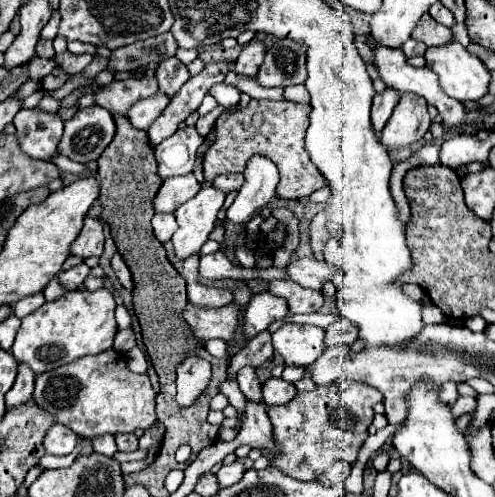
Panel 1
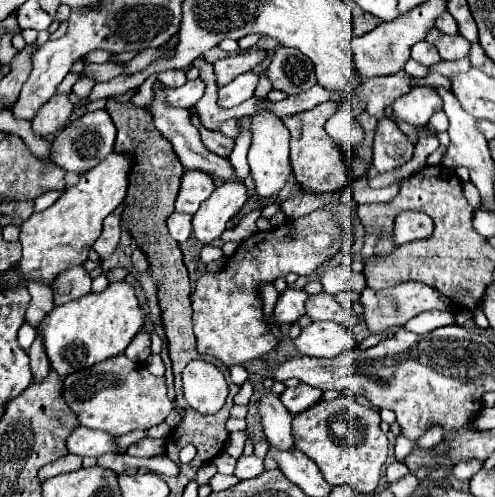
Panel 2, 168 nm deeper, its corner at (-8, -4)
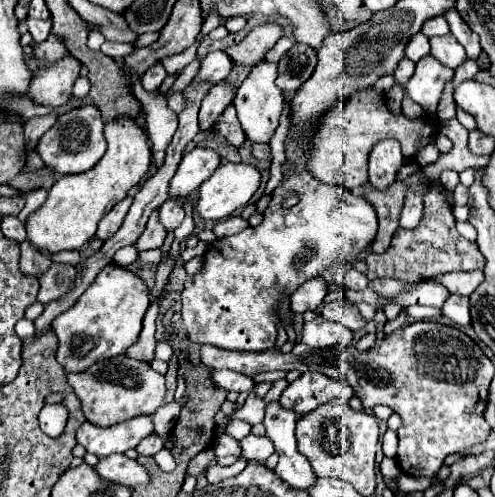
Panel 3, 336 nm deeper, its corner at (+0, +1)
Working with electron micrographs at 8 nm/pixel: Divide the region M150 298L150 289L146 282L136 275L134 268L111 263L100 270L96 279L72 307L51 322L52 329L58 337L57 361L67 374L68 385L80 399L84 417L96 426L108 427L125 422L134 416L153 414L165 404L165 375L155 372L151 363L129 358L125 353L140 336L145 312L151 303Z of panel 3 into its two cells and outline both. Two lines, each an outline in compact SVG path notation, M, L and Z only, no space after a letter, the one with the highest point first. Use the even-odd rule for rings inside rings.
M115 263L104 266L76 303L51 322L58 337L56 358L64 372L85 372L99 360L125 354L140 336L150 298L150 289L134 268Z
M126 353L99 360L85 372L67 374L67 382L80 399L87 421L100 427L125 422L134 416L153 414L165 404L165 375L152 369L151 363L129 358Z

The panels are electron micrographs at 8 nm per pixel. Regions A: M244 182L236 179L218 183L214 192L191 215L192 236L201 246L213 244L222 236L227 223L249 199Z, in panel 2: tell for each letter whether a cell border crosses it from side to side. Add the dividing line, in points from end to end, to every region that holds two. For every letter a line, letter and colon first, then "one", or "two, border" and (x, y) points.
A: one

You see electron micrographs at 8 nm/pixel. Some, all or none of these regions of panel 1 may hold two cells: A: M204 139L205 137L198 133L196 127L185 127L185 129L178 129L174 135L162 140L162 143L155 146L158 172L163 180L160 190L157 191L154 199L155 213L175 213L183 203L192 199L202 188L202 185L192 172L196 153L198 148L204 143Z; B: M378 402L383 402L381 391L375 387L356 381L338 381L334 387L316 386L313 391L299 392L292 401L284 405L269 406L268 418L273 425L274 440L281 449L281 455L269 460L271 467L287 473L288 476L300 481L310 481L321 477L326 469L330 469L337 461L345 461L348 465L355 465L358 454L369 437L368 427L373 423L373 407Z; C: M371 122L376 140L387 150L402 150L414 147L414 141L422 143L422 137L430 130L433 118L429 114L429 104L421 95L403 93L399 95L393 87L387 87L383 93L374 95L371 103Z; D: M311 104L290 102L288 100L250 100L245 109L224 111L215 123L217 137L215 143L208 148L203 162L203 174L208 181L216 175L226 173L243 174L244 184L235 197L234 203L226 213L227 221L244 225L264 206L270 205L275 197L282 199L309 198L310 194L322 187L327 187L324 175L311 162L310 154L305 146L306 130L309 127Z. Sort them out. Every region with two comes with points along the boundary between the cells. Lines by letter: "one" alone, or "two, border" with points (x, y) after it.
A: two, border (191, 173), (170, 176), (163, 180)
B: one
C: two, border (401, 95), (383, 126), (380, 135), (381, 141)
D: two, border (243, 173), (245, 163), (255, 153), (265, 155), (279, 172), (276, 196)

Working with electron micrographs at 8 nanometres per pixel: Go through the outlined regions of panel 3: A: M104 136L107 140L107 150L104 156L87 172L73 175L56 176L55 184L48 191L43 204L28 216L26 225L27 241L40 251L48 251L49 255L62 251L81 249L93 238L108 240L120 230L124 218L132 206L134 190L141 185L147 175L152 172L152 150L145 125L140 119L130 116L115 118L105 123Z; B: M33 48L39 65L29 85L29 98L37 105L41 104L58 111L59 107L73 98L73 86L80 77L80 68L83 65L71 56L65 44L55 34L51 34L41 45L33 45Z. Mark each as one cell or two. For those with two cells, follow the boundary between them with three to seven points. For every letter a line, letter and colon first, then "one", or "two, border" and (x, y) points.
A: two, border (133, 192), (129, 192), (99, 221), (95, 236)
B: two, border (69, 53), (53, 62), (48, 60), (38, 67)

